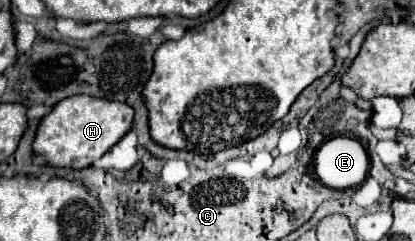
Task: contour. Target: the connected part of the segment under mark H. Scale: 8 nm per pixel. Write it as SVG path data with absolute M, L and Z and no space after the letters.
M73 95L59 101L53 111L41 119L33 151L37 155L45 155L47 163L53 167L89 167L131 131L133 117L135 111L125 103L95 99L91 95Z

